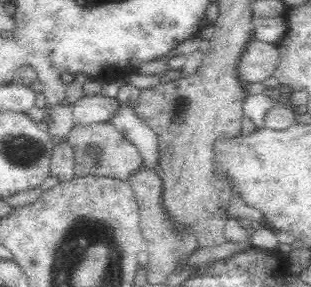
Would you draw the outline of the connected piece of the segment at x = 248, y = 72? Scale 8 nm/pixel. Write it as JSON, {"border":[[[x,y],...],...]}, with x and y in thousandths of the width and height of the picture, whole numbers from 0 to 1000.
{"border":[[[807,132],[762,220],[759,258],[775,286],[852,282],[878,265],[900,195],[887,150]]]}

